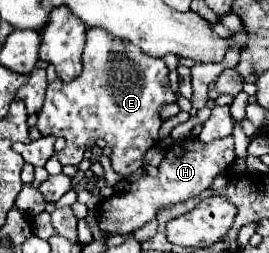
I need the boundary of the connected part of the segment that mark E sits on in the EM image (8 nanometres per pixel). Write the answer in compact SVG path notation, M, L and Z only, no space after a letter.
M97 28L87 30L87 42L85 42L85 50L83 50L83 72L71 82L53 80L47 86L45 104L37 114L39 116L37 128L41 134L63 136L67 140L65 150L59 154L59 162L63 166L79 164L83 160L85 150L93 142L105 140L105 144L113 150L113 154L111 154L113 170L121 176L127 176L127 174L135 172L137 168L141 168L143 154L151 146L155 146L155 142L159 138L159 126L161 126L159 110L167 104L173 104L175 94L163 86L169 70L161 58L151 58L139 50L117 50L115 52L113 44L115 44L115 38L111 38L111 34L107 34L105 30L97 30Z

